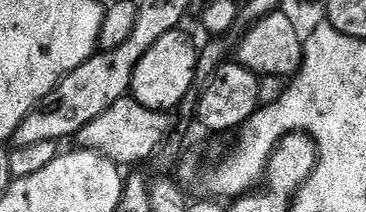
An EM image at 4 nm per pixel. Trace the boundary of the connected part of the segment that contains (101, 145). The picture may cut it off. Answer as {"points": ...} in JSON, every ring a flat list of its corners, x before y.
{"points":[[127,97,104,109,96,121,88,121,88,125,84,125,84,129,80,129,76,136,76,143,83,151,100,153,108,157,108,161,117,163,119,168,130,169,134,167,133,163,142,163,152,157,154,159,159,154,171,138,169,135,174,131,174,121,176,119,171,112,153,111]]}

